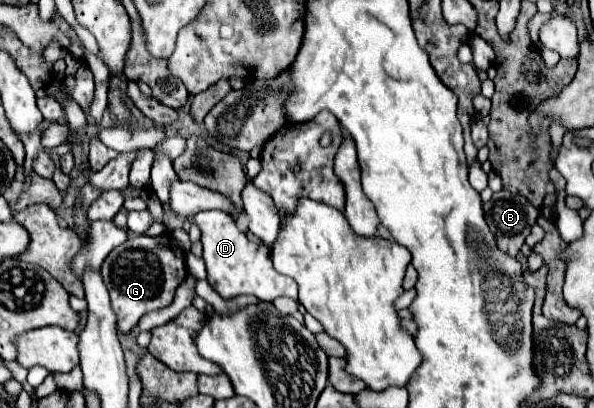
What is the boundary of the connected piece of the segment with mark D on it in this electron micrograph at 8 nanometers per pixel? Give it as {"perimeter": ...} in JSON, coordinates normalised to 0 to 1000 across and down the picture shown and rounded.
{"perimeter":[[[350,515],[350,520],[333,520],[320,529],[316,539],[340,564],[350,696],[374,730],[394,730],[404,721],[424,721],[448,740],[458,740],[468,725],[502,730],[498,691],[461,662],[458,637],[455,637],[455,613],[448,603],[434,603],[421,593],[414,574],[397,559],[397,544],[391,529],[384,529],[374,515]]]}

